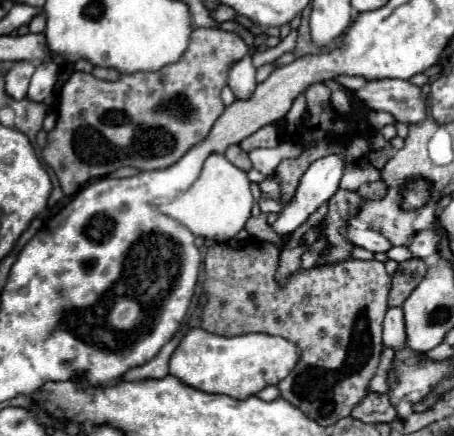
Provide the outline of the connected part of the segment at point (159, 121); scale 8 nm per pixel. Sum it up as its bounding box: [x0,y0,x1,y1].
[42,27,250,195]

